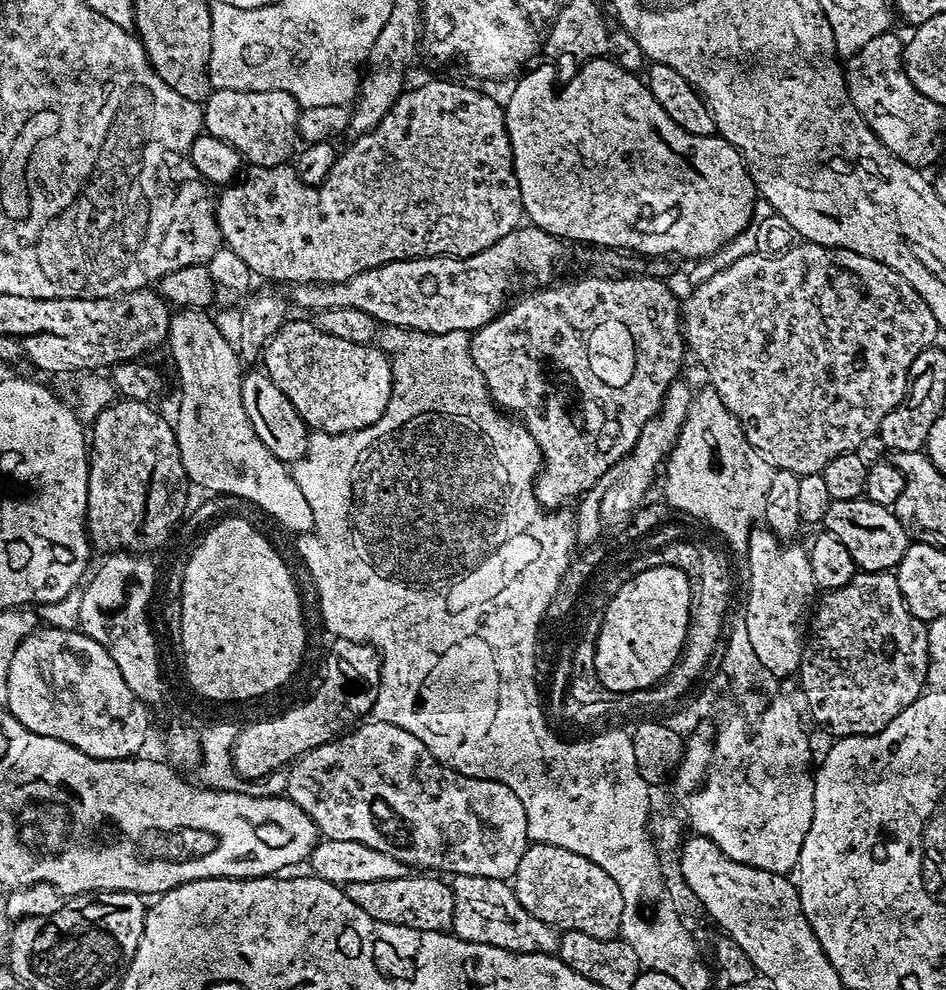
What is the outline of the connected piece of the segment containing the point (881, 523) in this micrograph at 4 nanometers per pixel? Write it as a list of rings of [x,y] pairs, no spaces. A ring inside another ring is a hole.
[[[866,498],[832,501],[824,515],[822,528],[823,531],[834,534],[834,538],[838,538],[838,542],[850,550],[850,558],[854,558],[857,569],[861,572],[895,569],[910,543],[908,532],[902,522],[898,522],[895,511],[886,506],[878,506],[878,502],[870,502]]]

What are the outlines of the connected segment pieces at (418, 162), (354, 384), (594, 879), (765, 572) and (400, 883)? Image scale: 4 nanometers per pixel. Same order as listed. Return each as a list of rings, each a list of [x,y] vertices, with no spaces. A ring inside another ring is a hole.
[[[428,80],[417,88],[409,87],[403,91],[393,108],[372,130],[362,135],[357,135],[356,145],[352,144],[348,149],[341,151],[334,162],[334,170],[316,188],[301,182],[295,167],[291,163],[270,166],[269,168],[247,169],[248,177],[237,179],[223,189],[216,200],[216,221],[220,226],[220,234],[223,243],[232,248],[242,262],[252,272],[253,277],[264,280],[288,280],[297,284],[333,284],[334,282],[346,282],[354,278],[354,274],[362,274],[368,268],[377,268],[383,264],[389,264],[395,260],[417,260],[423,256],[469,256],[486,250],[486,246],[494,246],[506,234],[510,234],[515,228],[521,227],[525,219],[522,206],[522,190],[518,189],[516,172],[513,170],[513,150],[510,146],[508,127],[505,122],[505,107],[488,94],[484,94],[474,88],[454,84],[448,80]],[[452,138],[470,138],[470,146],[476,146],[490,156],[496,156],[496,160],[502,160],[506,164],[506,188],[484,188],[484,172],[476,172],[476,156],[472,156],[472,164],[468,164],[468,156],[464,152],[456,152],[452,148]]]
[[[292,318],[284,323],[264,348],[262,368],[309,429],[318,432],[362,430],[382,418],[392,397],[392,364],[379,346],[334,338],[313,321]]]
[[[529,843],[526,854],[522,854],[522,862],[518,862],[518,870],[511,886],[518,902],[522,902],[522,906],[530,910],[534,918],[552,925],[557,930],[573,928],[582,934],[590,934],[590,938],[607,940],[615,940],[620,936],[624,899],[618,882],[614,882],[614,878],[610,878],[610,874],[606,874],[602,866],[594,866],[590,858],[582,858],[582,854],[574,854],[574,850],[562,850],[562,846]]]
[[[764,526],[753,527],[748,536],[748,601],[744,604],[742,619],[746,622],[746,634],[750,634],[754,654],[758,654],[762,666],[777,678],[795,677],[800,671],[806,617],[814,593],[808,548],[799,548],[794,543],[782,542]]]
[[[409,874],[402,878],[386,878],[386,882],[350,882],[343,885],[344,893],[378,922],[410,926],[423,932],[452,932],[454,894],[451,883],[444,884],[436,874]]]

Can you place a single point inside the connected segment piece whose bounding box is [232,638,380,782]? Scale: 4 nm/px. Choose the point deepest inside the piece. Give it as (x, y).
(346, 693)

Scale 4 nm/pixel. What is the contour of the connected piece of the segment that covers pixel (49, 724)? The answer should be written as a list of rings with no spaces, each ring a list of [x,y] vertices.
[[[40,626],[37,627],[36,631],[30,633],[20,643],[18,650],[14,652],[14,658],[10,660],[10,674],[6,682],[6,694],[8,695],[6,707],[9,714],[14,718],[18,718],[18,722],[22,722],[22,726],[26,726],[26,730],[30,730],[34,734],[42,734],[46,738],[58,738],[62,742],[82,750],[82,754],[93,756],[99,760],[127,760],[135,757],[139,753],[136,751],[143,746],[144,739],[148,736],[149,709],[144,701],[137,700],[134,693],[130,690],[130,686],[126,686],[126,678],[122,678],[122,673],[118,671],[118,666],[114,666],[114,658],[110,658],[110,654],[106,654],[106,650],[102,650],[102,646],[98,646],[98,642],[94,642],[94,638],[90,638],[86,633],[75,628]]]

